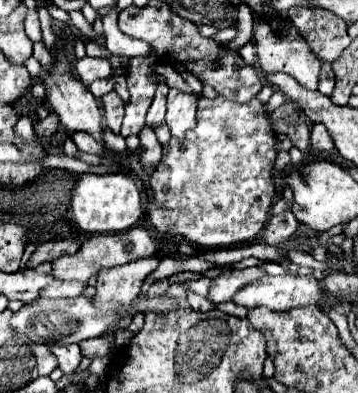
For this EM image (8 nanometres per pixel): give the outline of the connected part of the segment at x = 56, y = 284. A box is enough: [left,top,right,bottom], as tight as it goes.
[40,280,85,298]

